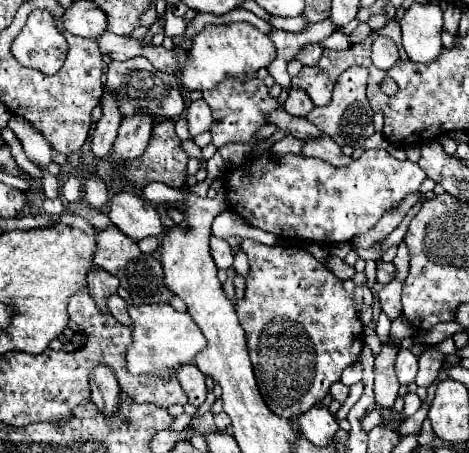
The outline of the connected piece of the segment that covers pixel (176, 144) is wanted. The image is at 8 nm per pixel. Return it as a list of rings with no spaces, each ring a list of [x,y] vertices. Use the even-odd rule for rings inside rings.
[[[162,119],[154,125],[154,131],[152,131],[152,137],[150,137],[146,151],[138,159],[126,161],[122,175],[124,175],[124,179],[128,179],[128,183],[134,189],[142,189],[144,185],[148,185],[152,181],[160,181],[168,187],[180,189],[186,181],[186,163],[188,163],[188,155],[182,149],[178,135],[174,133],[174,119]]]

